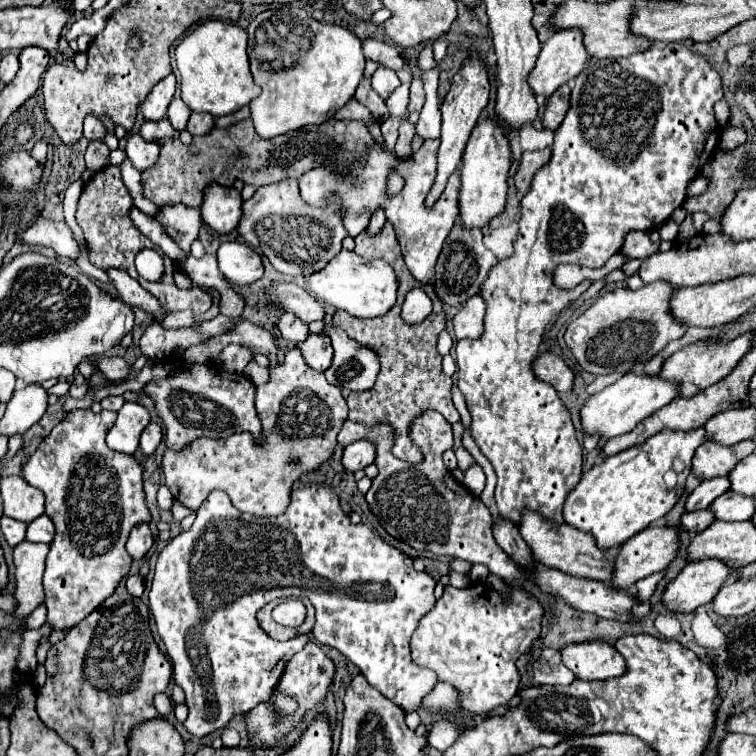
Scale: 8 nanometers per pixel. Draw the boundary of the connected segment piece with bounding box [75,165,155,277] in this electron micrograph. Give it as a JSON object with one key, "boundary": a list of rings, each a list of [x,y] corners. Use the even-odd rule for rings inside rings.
{"boundary":[[[109,165],[103,171],[95,173],[91,181],[83,187],[79,205],[77,205],[77,223],[85,233],[85,241],[89,251],[89,261],[99,267],[115,267],[127,271],[131,277],[139,277],[135,271],[135,255],[145,249],[145,247],[155,247],[139,229],[133,225],[129,219],[129,209],[131,209],[131,197],[121,181],[121,173],[117,165]]]}

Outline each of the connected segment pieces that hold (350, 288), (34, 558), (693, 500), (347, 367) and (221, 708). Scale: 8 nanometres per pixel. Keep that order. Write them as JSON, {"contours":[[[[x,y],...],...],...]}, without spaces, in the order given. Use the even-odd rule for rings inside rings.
{"contours":[[[[341,249],[321,271],[313,271],[305,277],[307,291],[335,309],[345,309],[353,317],[379,317],[395,305],[397,279],[393,269],[385,261],[365,261],[357,253]]],[[[21,541],[13,549],[15,561],[15,609],[13,617],[25,619],[37,605],[43,603],[43,585],[41,577],[45,571],[45,557],[49,553],[49,545],[45,543],[29,543]]],[[[715,477],[715,479],[705,479],[693,493],[689,493],[685,501],[685,511],[697,511],[697,509],[707,509],[713,499],[717,499],[721,493],[729,489],[729,481],[725,477]]],[[[329,327],[329,337],[333,343],[333,365],[325,371],[329,383],[337,385],[343,393],[365,391],[373,387],[379,373],[379,357],[373,349],[359,345],[355,339],[347,337],[345,331]]],[[[307,485],[295,489],[289,509],[271,519],[245,515],[231,505],[231,499],[223,491],[213,491],[197,509],[193,527],[173,537],[159,553],[149,591],[149,607],[155,615],[167,655],[171,655],[175,685],[179,685],[187,697],[189,717],[183,723],[185,729],[195,737],[205,737],[213,733],[213,729],[223,729],[233,715],[243,715],[259,703],[271,703],[275,707],[277,723],[289,719],[299,709],[295,697],[279,692],[277,685],[285,663],[293,653],[301,651],[309,637],[303,633],[287,641],[275,641],[260,628],[257,611],[265,607],[271,597],[303,597],[303,591],[317,611],[313,627],[315,639],[341,651],[361,669],[369,685],[395,705],[405,711],[415,711],[439,681],[435,671],[415,665],[409,653],[409,639],[417,623],[425,611],[431,611],[435,605],[433,589],[435,579],[425,571],[415,571],[409,555],[383,543],[367,525],[353,525],[349,515],[339,507],[339,497],[331,487]],[[203,645],[209,669],[203,667]]]]}

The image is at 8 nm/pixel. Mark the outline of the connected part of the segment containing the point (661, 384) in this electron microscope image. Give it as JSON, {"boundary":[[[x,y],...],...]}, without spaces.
{"boundary":[[[625,373],[621,379],[605,387],[603,391],[591,395],[581,407],[581,429],[583,435],[599,435],[603,439],[613,439],[633,431],[645,417],[657,409],[669,405],[677,397],[677,383],[663,381],[659,377]]]}

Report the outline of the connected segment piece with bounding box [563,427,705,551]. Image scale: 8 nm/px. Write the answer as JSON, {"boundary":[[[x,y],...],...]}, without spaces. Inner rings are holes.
{"boundary":[[[701,427],[687,433],[661,431],[643,445],[635,445],[613,457],[605,457],[603,463],[597,463],[583,473],[581,481],[567,493],[563,505],[565,523],[573,523],[575,529],[593,535],[597,547],[603,551],[625,543],[649,523],[671,511],[683,493],[687,475],[691,473],[691,457],[703,441],[705,433]],[[665,477],[675,477],[675,485],[671,487]]]}

